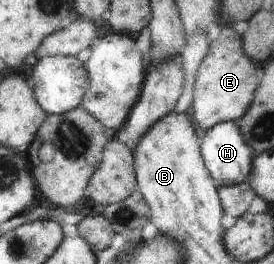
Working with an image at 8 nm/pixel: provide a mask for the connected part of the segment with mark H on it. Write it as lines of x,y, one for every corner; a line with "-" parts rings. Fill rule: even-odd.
228,121
209,129
202,145
208,169
217,182
224,185
250,182
257,155
248,145
239,122

